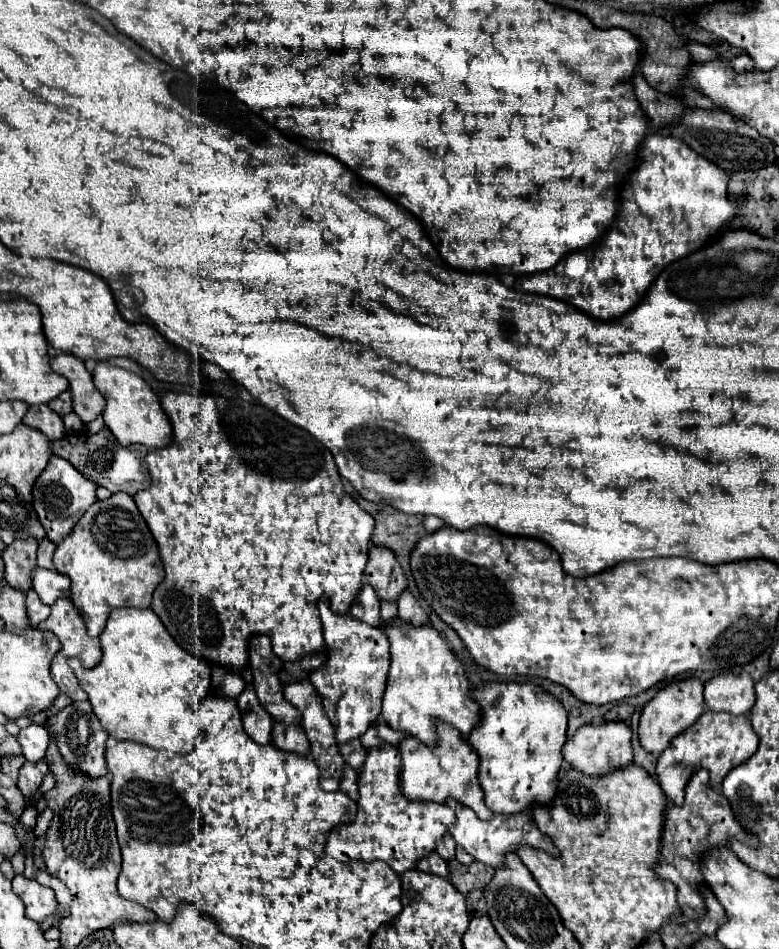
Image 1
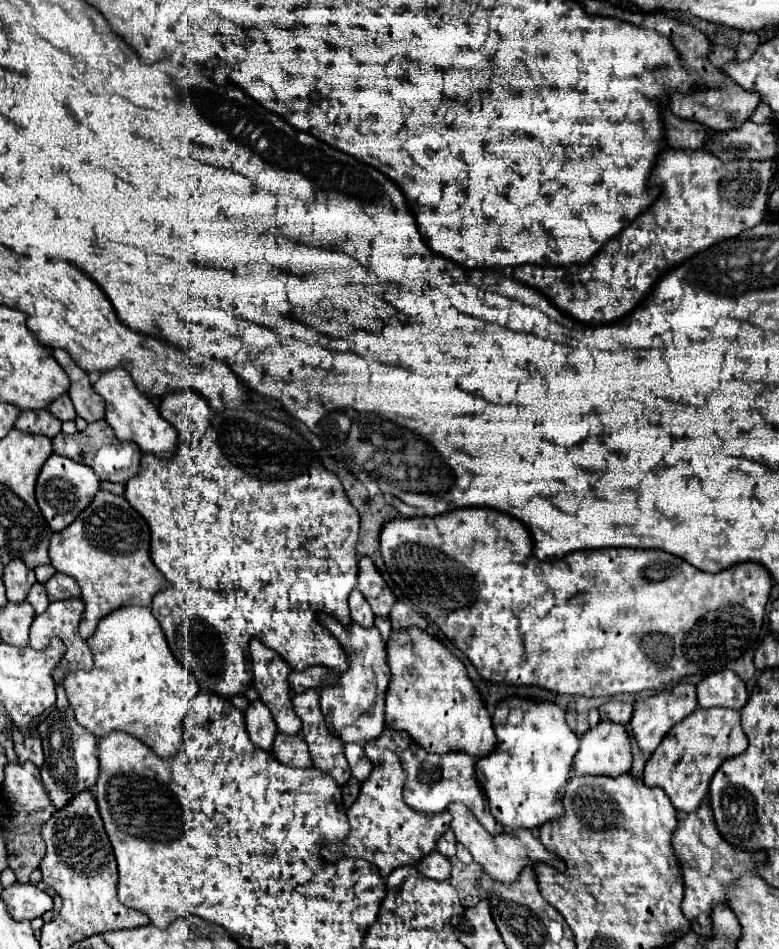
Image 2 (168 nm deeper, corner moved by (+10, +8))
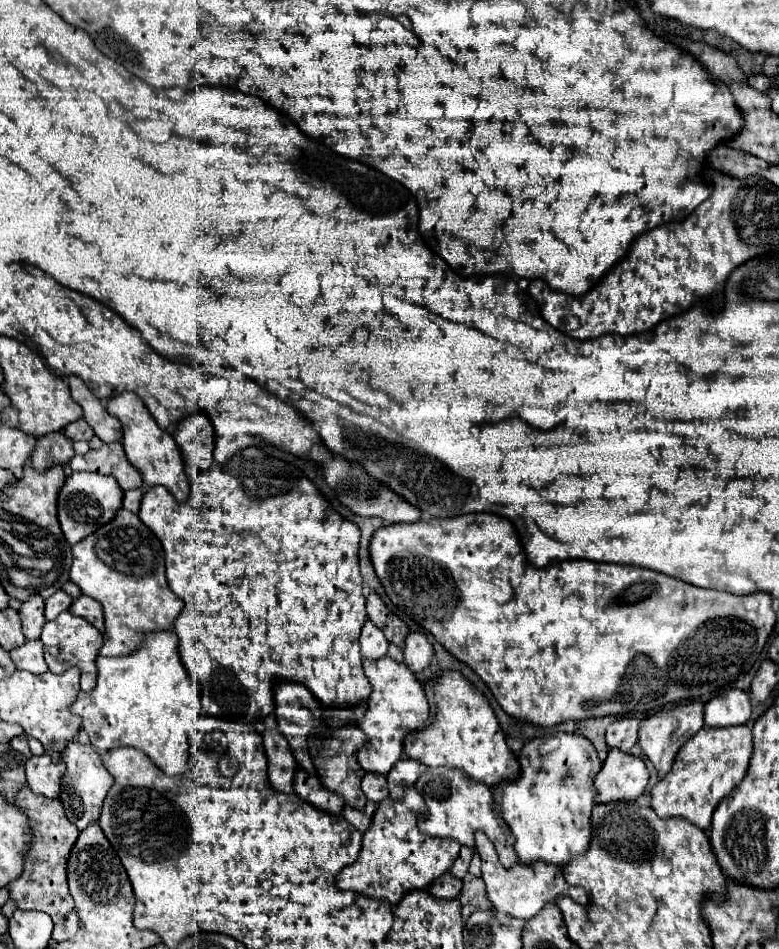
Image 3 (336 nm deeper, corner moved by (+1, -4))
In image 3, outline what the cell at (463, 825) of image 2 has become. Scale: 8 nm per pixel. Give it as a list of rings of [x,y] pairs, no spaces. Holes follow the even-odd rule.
[[[477,833],[477,837],[475,837],[475,851],[481,855],[481,861],[483,861],[481,877],[487,887],[487,897],[493,903],[493,909],[497,911],[495,915],[503,925],[509,925],[511,917],[519,917],[519,919],[533,917],[547,901],[555,901],[557,895],[567,895],[583,905],[589,901],[585,889],[581,889],[577,885],[569,885],[563,879],[563,873],[561,873],[561,869],[557,869],[557,865],[545,865],[545,861],[537,861],[537,865],[515,863],[513,867],[505,869],[501,865],[499,857],[495,855],[493,843],[483,833]]]

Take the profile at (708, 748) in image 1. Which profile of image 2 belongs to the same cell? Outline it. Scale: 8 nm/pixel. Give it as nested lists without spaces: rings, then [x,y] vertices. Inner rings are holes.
[[[696,709],[692,717],[686,717],[664,737],[660,749],[652,753],[644,769],[644,785],[646,787],[660,787],[670,797],[674,807],[680,813],[696,811],[702,801],[708,797],[708,787],[712,775],[718,767],[748,747],[748,739],[740,725],[740,713],[734,709]]]

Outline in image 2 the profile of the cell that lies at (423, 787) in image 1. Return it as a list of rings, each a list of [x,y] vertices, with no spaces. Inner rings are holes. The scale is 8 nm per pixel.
[[[410,745],[408,749],[404,749],[400,753],[400,761],[404,765],[406,771],[406,785],[404,785],[404,801],[406,805],[410,805],[412,809],[420,811],[420,813],[442,813],[446,811],[446,807],[454,801],[464,803],[474,815],[476,819],[484,825],[484,829],[490,835],[498,835],[500,829],[496,825],[496,819],[492,817],[490,809],[488,809],[488,801],[484,797],[482,787],[476,781],[476,767],[474,767],[474,759],[468,757],[466,753],[460,751],[453,751],[450,753],[428,754],[424,753],[418,745]],[[424,763],[430,764],[430,773],[426,775],[428,779],[420,779],[420,769],[424,769]]]

